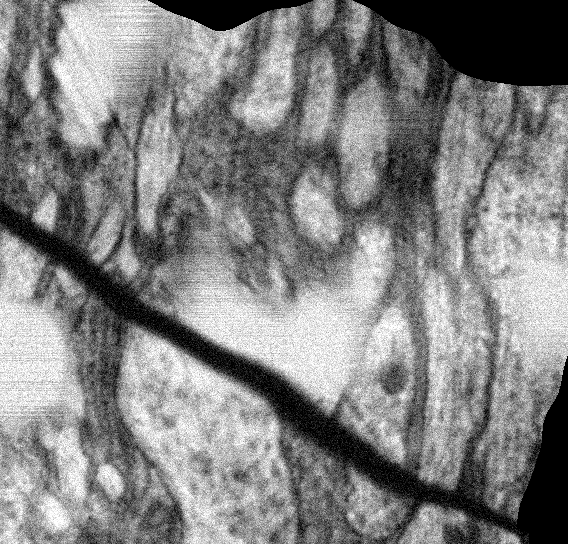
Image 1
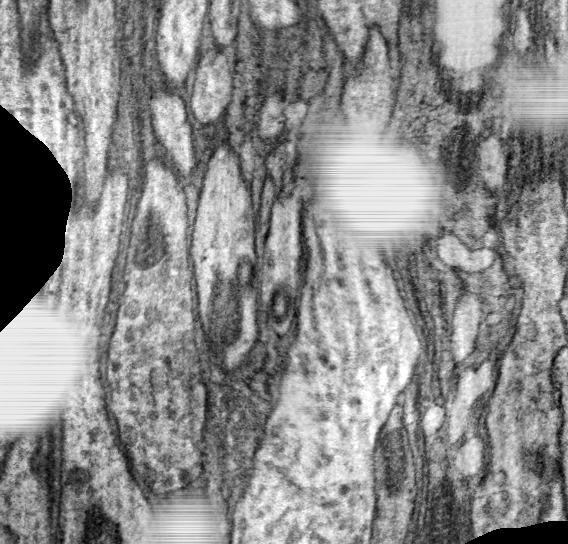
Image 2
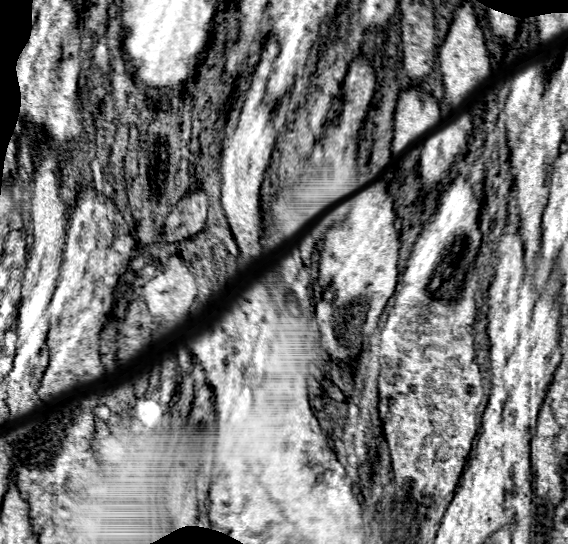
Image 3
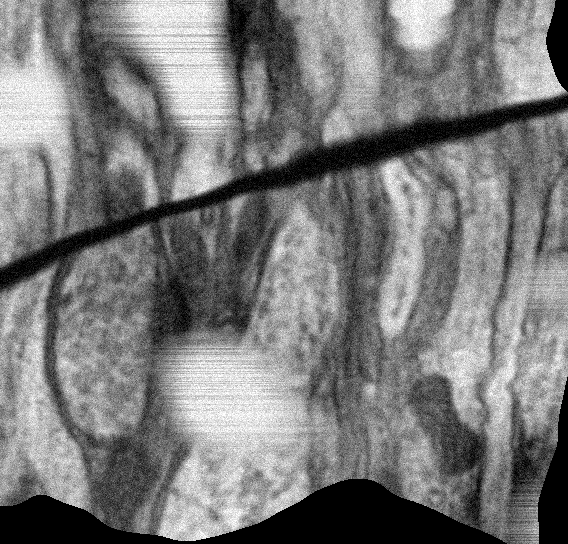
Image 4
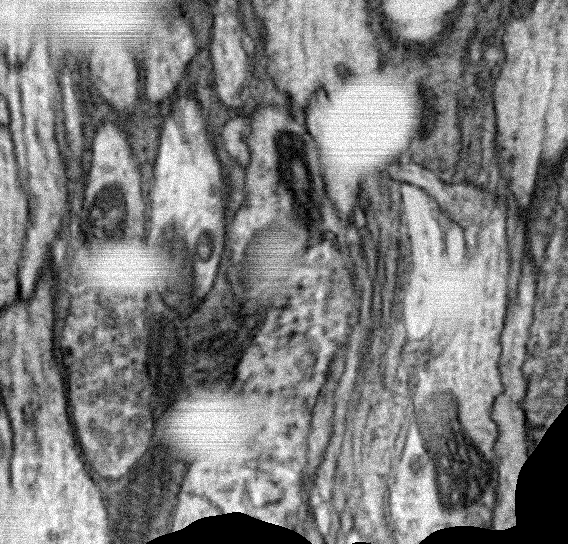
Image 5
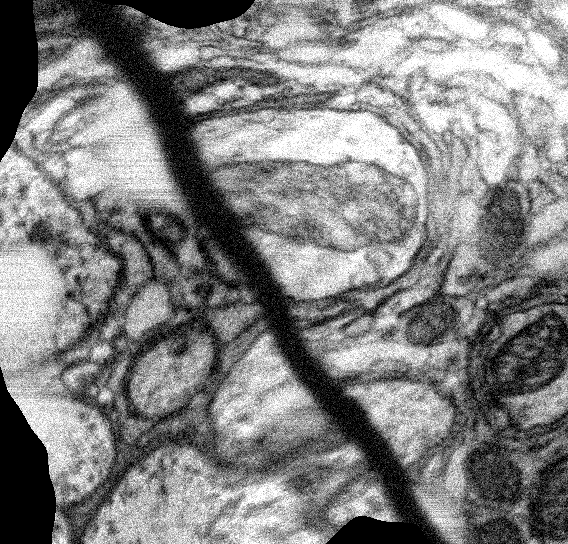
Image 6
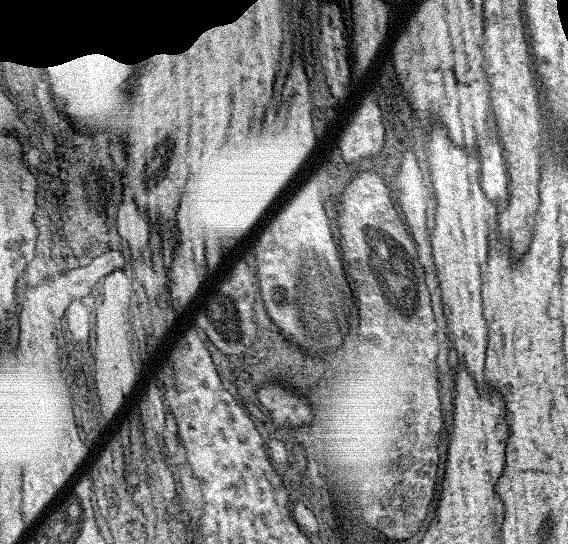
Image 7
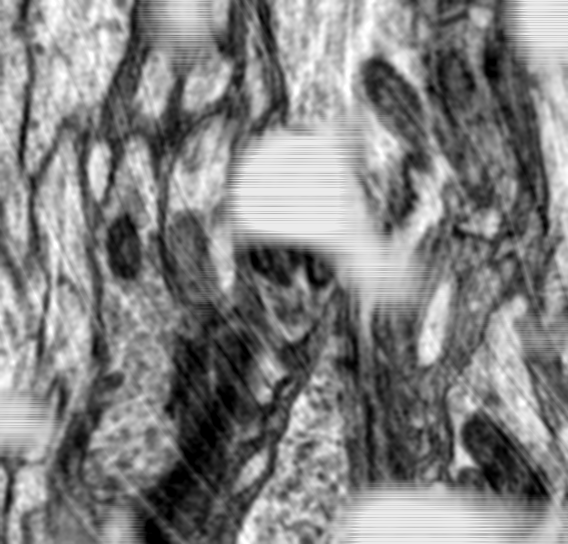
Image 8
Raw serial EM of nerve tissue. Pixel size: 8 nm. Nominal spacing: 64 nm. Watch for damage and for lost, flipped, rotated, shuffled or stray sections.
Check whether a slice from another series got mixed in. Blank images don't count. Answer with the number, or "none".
6

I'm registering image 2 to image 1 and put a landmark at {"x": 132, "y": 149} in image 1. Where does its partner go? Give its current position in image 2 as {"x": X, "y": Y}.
{"x": 404, "y": 84}

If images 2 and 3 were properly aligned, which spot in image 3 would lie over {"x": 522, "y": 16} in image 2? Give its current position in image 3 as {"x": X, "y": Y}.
{"x": 99, "y": 37}

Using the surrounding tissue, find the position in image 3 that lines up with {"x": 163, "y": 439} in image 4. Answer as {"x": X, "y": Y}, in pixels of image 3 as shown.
{"x": 374, "y": 481}

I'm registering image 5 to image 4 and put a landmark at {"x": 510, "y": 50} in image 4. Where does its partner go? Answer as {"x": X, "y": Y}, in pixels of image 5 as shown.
{"x": 527, "y": 40}

